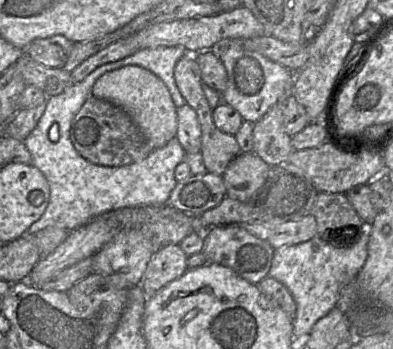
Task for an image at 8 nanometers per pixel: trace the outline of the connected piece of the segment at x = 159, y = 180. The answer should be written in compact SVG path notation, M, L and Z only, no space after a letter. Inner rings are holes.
M182 46L140 49L125 58L100 65L82 81L73 83L57 95L47 97L45 111L23 142L31 154L31 164L42 172L49 183L50 199L45 212L25 234L34 235L47 227L73 231L110 211L168 203L177 184L175 168L186 159L187 154L177 137L163 147L152 150L140 161L123 166L101 166L87 161L76 151L70 139L70 129L74 116L86 99L92 95L95 81L105 72L125 65L138 65L151 71L167 86L177 108L187 104L174 78L176 64L187 54L187 49ZM53 124L58 125L57 141L51 141L48 135Z

